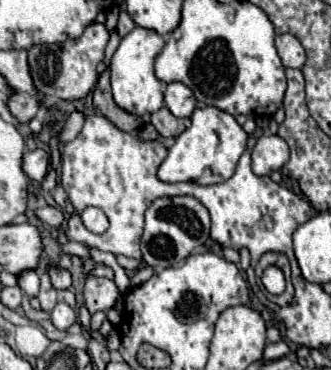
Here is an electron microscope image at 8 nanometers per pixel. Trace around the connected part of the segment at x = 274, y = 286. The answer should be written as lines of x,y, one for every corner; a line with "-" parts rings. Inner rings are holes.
266,269
262,275
262,283
270,293
282,293
284,291
284,275
280,269

